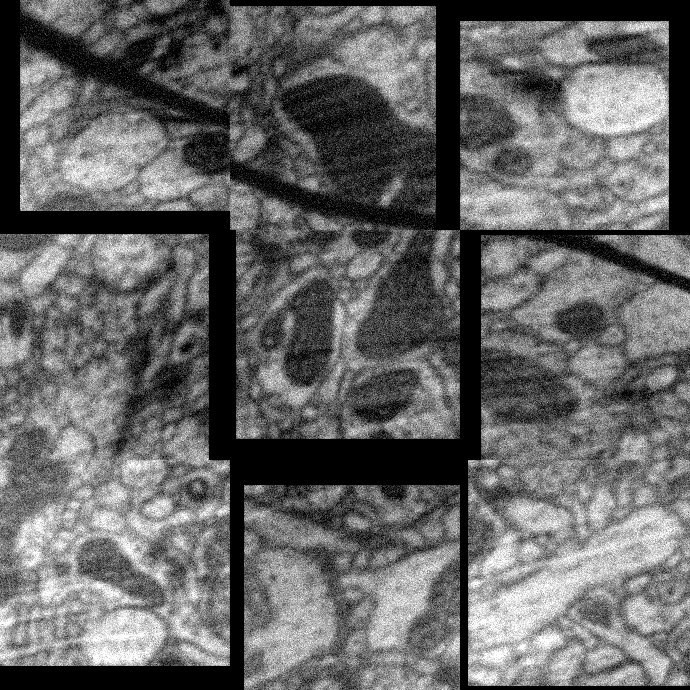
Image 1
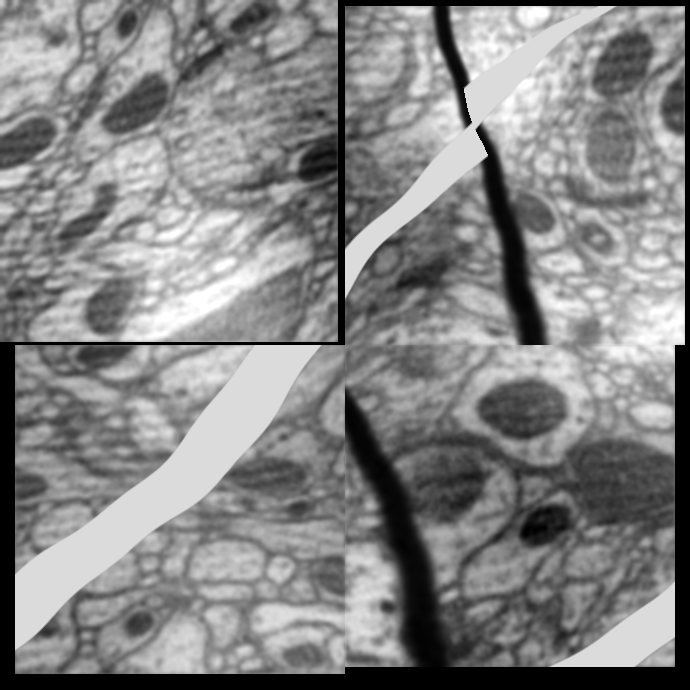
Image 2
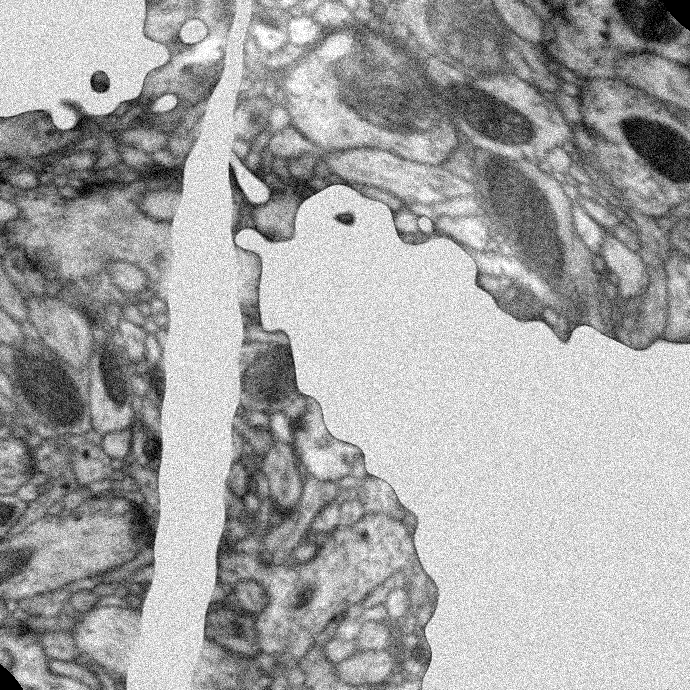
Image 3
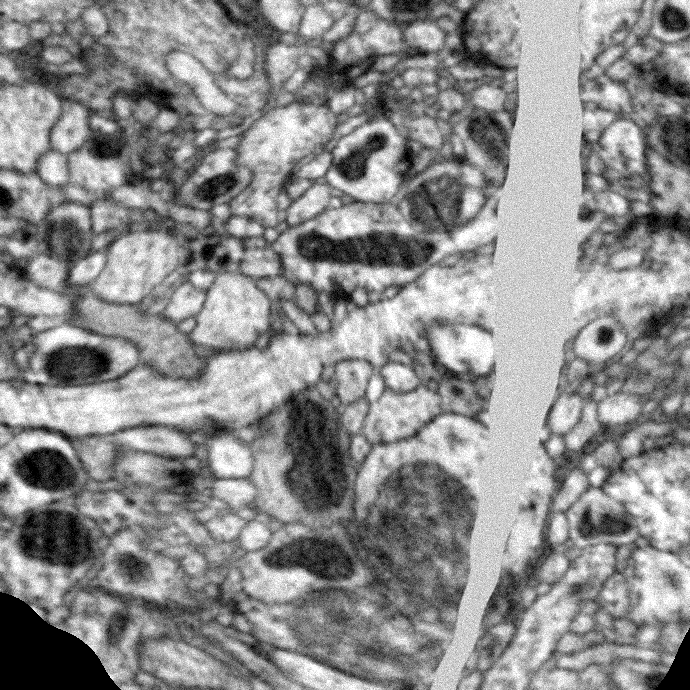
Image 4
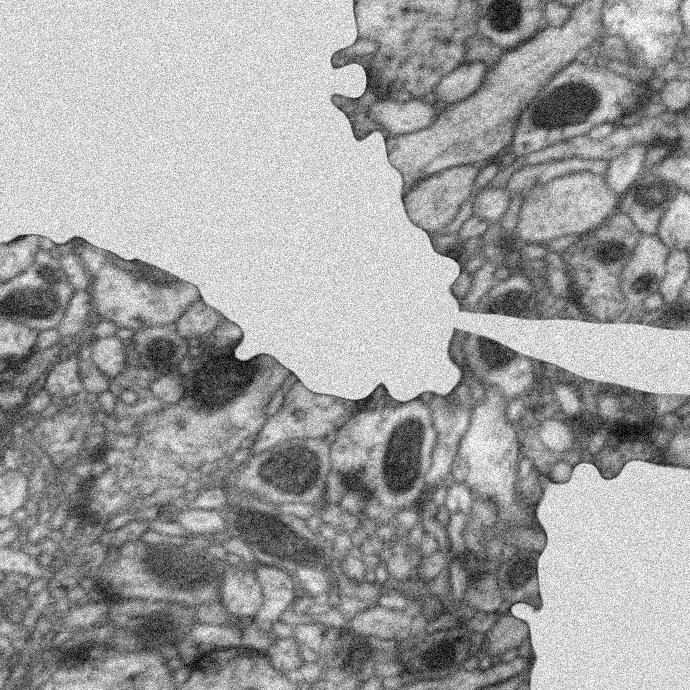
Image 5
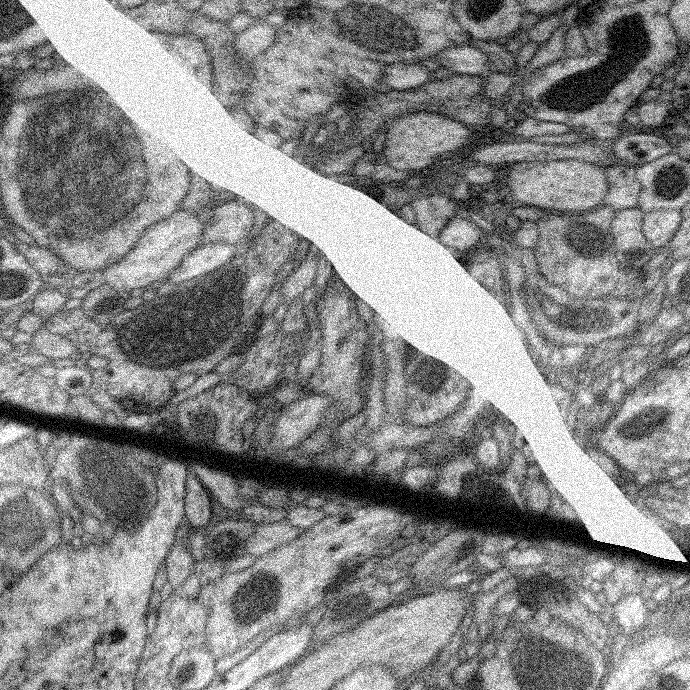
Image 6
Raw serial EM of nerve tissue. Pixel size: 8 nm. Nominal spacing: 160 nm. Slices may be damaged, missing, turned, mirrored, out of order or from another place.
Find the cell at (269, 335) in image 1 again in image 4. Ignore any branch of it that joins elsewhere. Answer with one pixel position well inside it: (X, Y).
(370, 164)

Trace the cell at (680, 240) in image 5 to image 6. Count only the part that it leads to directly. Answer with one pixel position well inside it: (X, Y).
(670, 182)

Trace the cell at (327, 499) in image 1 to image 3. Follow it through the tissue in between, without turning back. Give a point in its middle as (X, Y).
(284, 484)

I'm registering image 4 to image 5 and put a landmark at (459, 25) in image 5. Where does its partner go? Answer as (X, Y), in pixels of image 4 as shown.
(89, 479)

